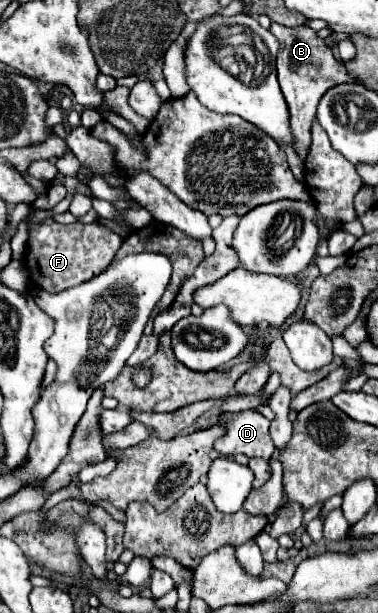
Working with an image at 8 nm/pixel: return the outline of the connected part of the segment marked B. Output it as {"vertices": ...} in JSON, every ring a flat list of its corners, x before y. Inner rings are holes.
{"vertices":[[272,22,270,32,278,38,280,42,280,52,278,52,278,82,284,94,284,100,288,104,290,112,290,130,294,136,294,148,300,160,304,162,310,146,310,128,312,120,316,116,316,108,320,98,328,88,334,88,338,84,360,84,356,78,348,76,346,66,338,62,330,50,330,46,318,38,314,30,292,30,282,24]]}

